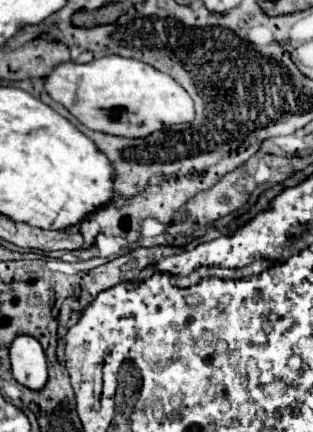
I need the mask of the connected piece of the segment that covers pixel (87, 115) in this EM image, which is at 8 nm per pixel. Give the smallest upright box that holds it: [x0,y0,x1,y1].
[45,56,195,138]

